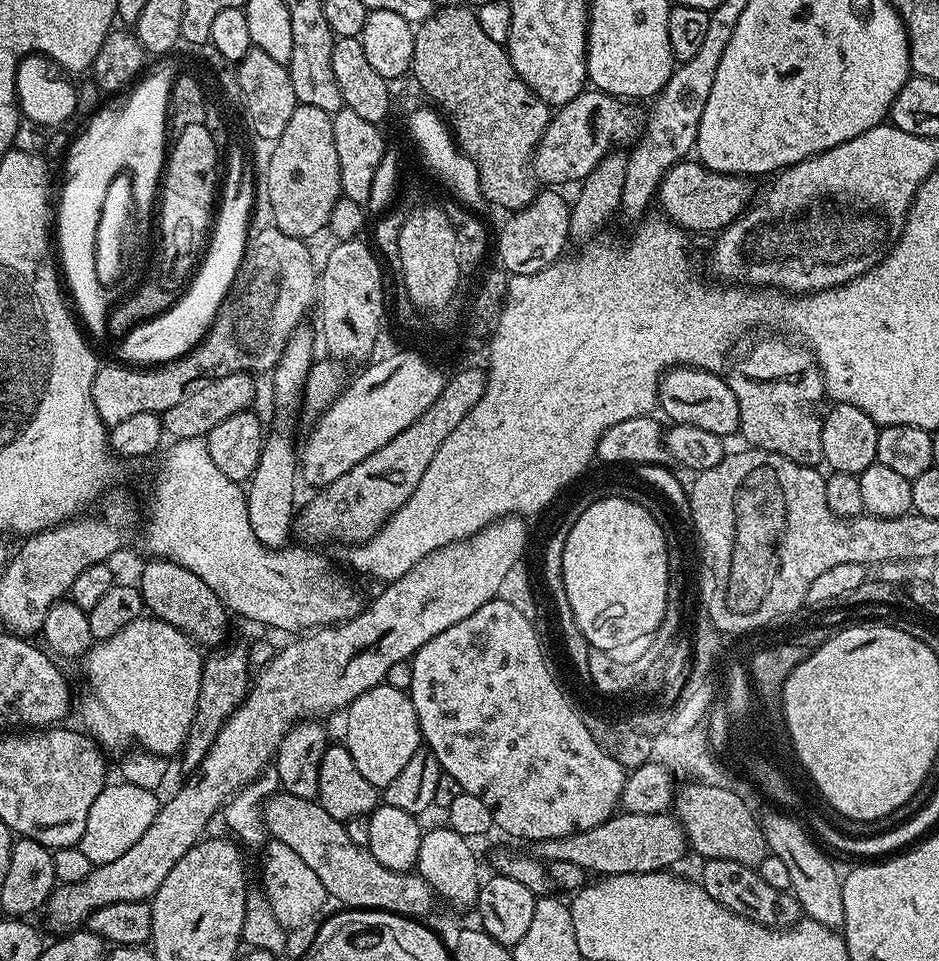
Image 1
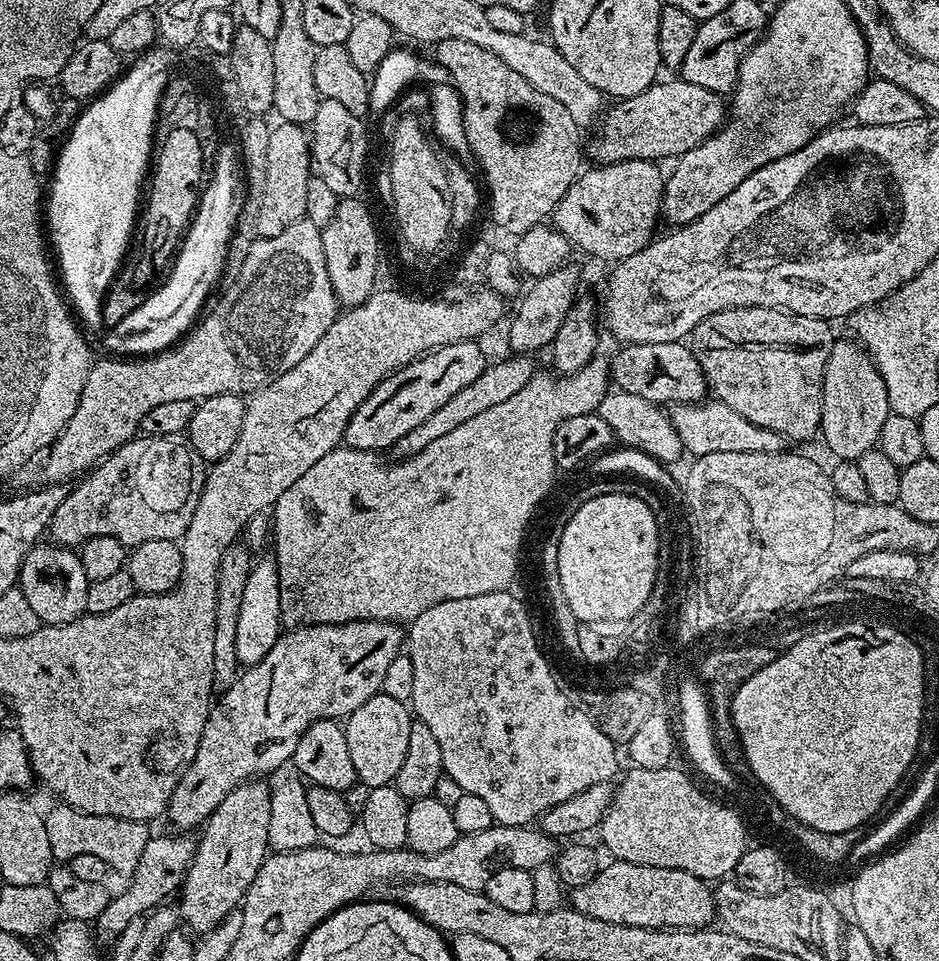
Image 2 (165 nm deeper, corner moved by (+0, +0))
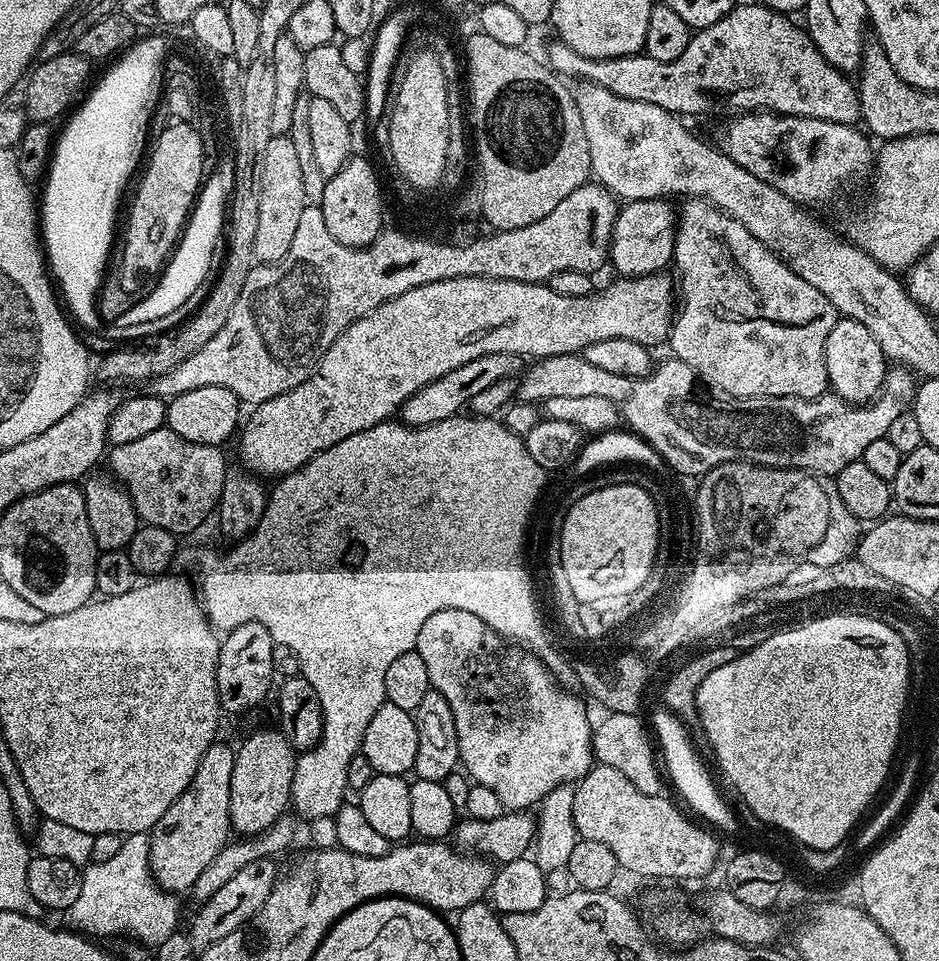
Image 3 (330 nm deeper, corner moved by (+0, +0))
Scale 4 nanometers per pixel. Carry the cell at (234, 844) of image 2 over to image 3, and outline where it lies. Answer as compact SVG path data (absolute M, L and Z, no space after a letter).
M275 727L260 728L257 732L252 732L244 741L240 748L235 749L234 774L230 778L230 822L231 831L241 837L257 836L262 830L269 826L289 811L288 799L293 799L294 785L298 780L298 753L296 749L286 742L286 738Z

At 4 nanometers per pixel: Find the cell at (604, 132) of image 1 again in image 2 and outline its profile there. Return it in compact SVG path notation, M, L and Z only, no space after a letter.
M683 78L675 79L661 79L659 82L650 85L642 94L629 96L613 103L616 105L612 109L609 107L599 117L592 141L589 144L587 141L587 159L589 156L592 162L597 165L617 164L627 160L665 162L664 160L670 159L669 161L671 161L673 158L679 158L682 154L698 148L702 142L706 142L713 134L720 131L726 120L725 97L721 93L706 90L702 86L694 86L694 82L686 82Z

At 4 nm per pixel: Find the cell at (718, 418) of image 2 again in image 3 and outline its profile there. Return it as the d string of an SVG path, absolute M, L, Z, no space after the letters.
M571 352L561 356L545 356L537 359L528 373L518 380L518 396L528 404L539 405L550 398L597 397L608 398L618 406L623 423L632 432L646 441L664 459L669 469L673 468L681 477L703 477L719 464L747 460L749 464L760 464L769 470L803 468L829 478L835 477L842 466L863 457L870 442L885 439L898 414L909 411L916 398L918 380L903 366L889 367L884 384L875 400L867 404L847 404L841 396L825 394L813 400L797 396L731 396L721 388L710 388L697 376L686 362L668 358L665 364L657 363L646 376L623 376L610 374L586 362L583 354Z

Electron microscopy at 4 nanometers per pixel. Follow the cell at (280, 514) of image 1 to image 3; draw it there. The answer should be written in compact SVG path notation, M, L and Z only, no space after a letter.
M242 622L230 630L220 641L216 681L221 709L228 712L248 712L264 700L264 695L273 687L272 671L276 668L277 649L270 638L270 630L262 622Z

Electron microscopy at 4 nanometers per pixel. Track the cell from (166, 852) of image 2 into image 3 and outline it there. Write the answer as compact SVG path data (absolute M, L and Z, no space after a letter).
M213 742L202 754L202 762L198 762L198 770L194 770L194 778L190 778L190 786L182 790L182 794L158 818L148 836L150 858L148 865L152 871L152 879L173 894L187 893L198 882L198 874L206 870L206 865L230 842L230 778L234 774L233 745Z

